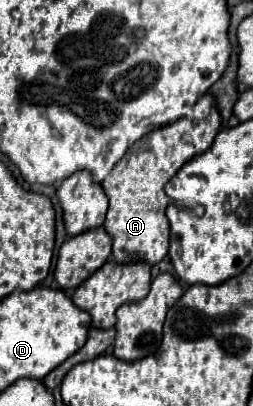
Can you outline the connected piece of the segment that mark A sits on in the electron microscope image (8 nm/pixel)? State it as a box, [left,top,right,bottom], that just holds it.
[101,94,221,266]

